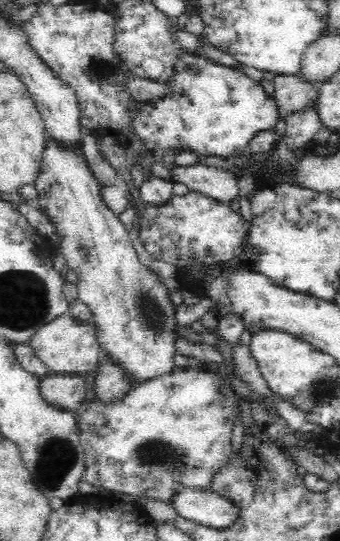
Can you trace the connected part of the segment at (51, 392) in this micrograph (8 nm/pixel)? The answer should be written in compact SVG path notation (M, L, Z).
M54 373L40 380L40 392L48 405L69 412L85 403L86 382L79 375Z

